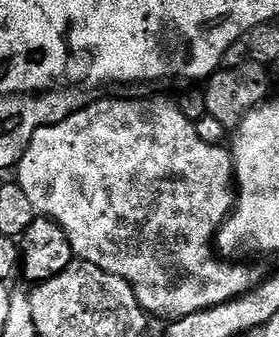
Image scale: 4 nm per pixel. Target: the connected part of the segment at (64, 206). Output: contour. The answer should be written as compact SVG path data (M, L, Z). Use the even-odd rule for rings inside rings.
M105 97L81 111L75 111L61 123L52 123L49 127L40 127L34 133L26 153L18 164L18 182L22 189L26 189L26 197L34 205L37 216L52 219L66 233L72 246L72 254L79 262L98 265L106 273L114 277L122 277L136 294L136 300L145 312L157 315L163 321L181 319L190 313L198 313L210 309L214 305L222 305L226 301L236 299L252 290L254 280L252 271L248 267L235 267L235 262L225 261L218 257L214 250L214 240L220 226L228 220L232 209L236 205L238 188L234 182L234 168L232 153L227 146L206 145L202 137L198 137L196 124L190 122L182 113L179 102L168 99L128 99L132 97Z

